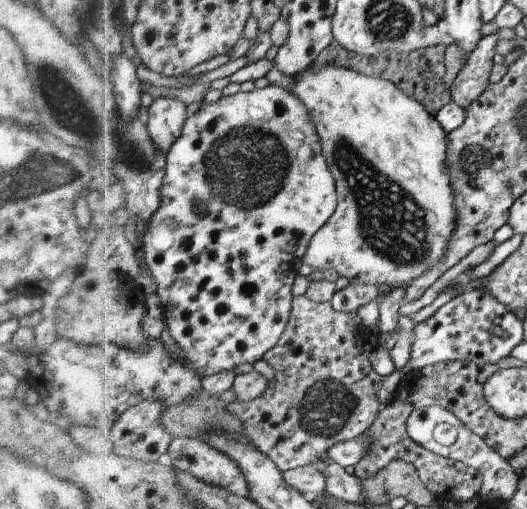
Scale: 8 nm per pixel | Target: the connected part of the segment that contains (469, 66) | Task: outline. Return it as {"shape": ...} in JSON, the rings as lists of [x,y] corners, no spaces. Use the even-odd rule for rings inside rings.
{"shape":[[[496,30],[483,37],[450,86],[452,101],[464,109],[478,101],[490,85],[489,77],[494,66],[494,55],[497,53],[498,37]]]}

